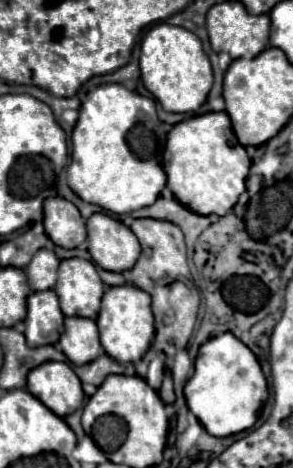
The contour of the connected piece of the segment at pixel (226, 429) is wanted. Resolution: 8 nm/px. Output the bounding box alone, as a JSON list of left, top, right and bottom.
[185,332,267,438]

